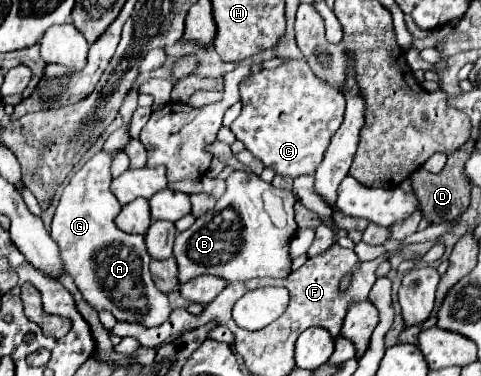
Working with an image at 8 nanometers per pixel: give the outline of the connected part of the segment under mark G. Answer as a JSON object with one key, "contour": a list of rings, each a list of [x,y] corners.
{"contour":[[[96,153],[90,161],[84,163],[84,167],[80,171],[74,173],[70,183],[62,191],[60,203],[58,203],[54,219],[52,219],[50,235],[58,243],[60,261],[64,265],[66,273],[74,279],[76,287],[80,289],[84,299],[94,309],[98,309],[98,311],[100,309],[110,309],[118,321],[140,321],[146,327],[156,327],[156,325],[162,325],[168,319],[170,305],[168,305],[166,293],[158,291],[154,281],[152,281],[152,289],[144,289],[144,297],[146,297],[146,309],[144,311],[118,307],[114,303],[114,299],[106,295],[104,285],[98,283],[98,275],[96,275],[98,261],[96,261],[96,255],[100,251],[108,249],[110,245],[128,245],[130,249],[142,249],[142,279],[146,281],[148,275],[150,275],[150,269],[148,269],[150,255],[148,255],[146,245],[144,245],[144,235],[124,233],[114,223],[116,215],[122,211],[122,205],[118,203],[118,199],[110,191],[110,183],[112,183],[110,163],[112,163],[112,157],[114,155],[108,155],[108,153]]]}

